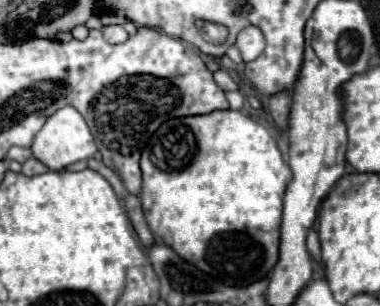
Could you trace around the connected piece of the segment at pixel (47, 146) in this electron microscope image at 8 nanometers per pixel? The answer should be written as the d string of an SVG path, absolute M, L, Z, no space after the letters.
M65 106L65 108L57 110L53 116L49 116L45 126L35 134L31 152L33 152L33 158L43 162L49 170L61 172L61 170L65 170L67 166L71 166L71 164L75 164L79 160L93 158L97 148L95 148L93 136L89 132L83 116L79 116L79 112L75 112L75 108Z

